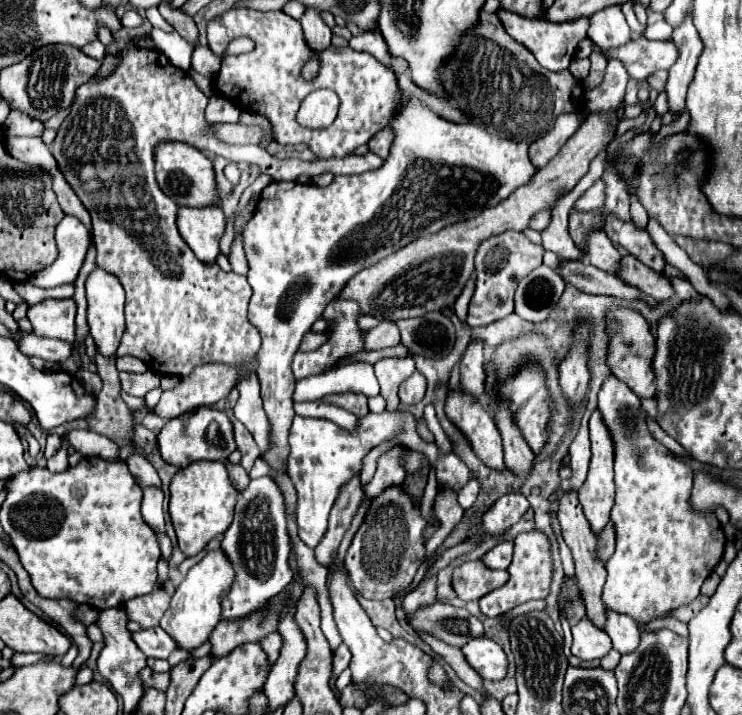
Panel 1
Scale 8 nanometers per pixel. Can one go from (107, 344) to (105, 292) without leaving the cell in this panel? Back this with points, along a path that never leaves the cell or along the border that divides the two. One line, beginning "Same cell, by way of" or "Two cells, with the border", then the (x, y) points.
Same cell, by way of (108, 318)

